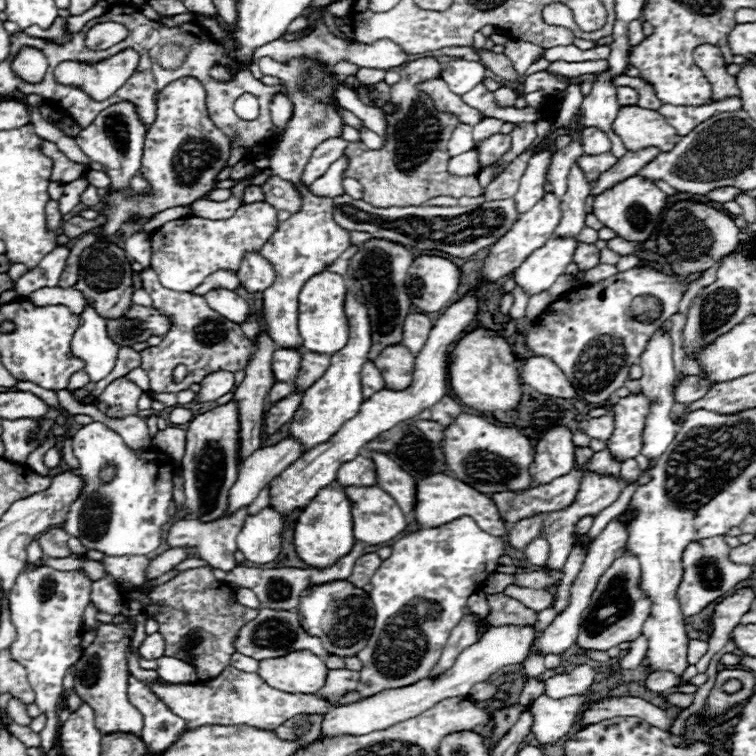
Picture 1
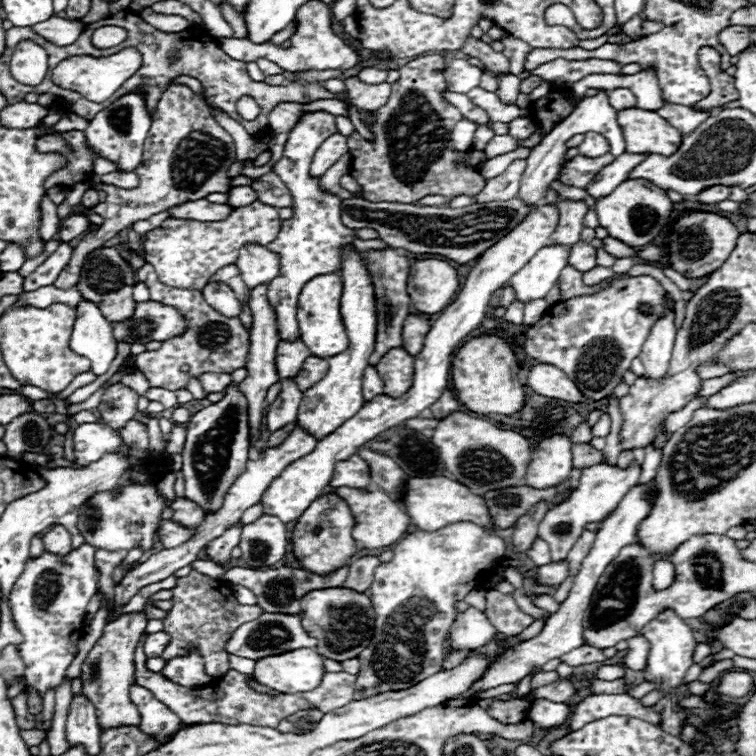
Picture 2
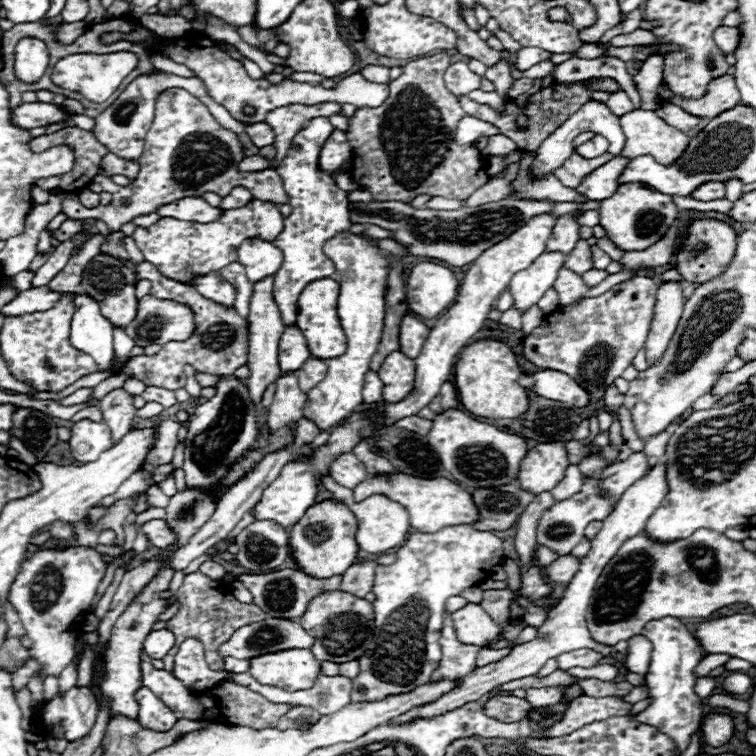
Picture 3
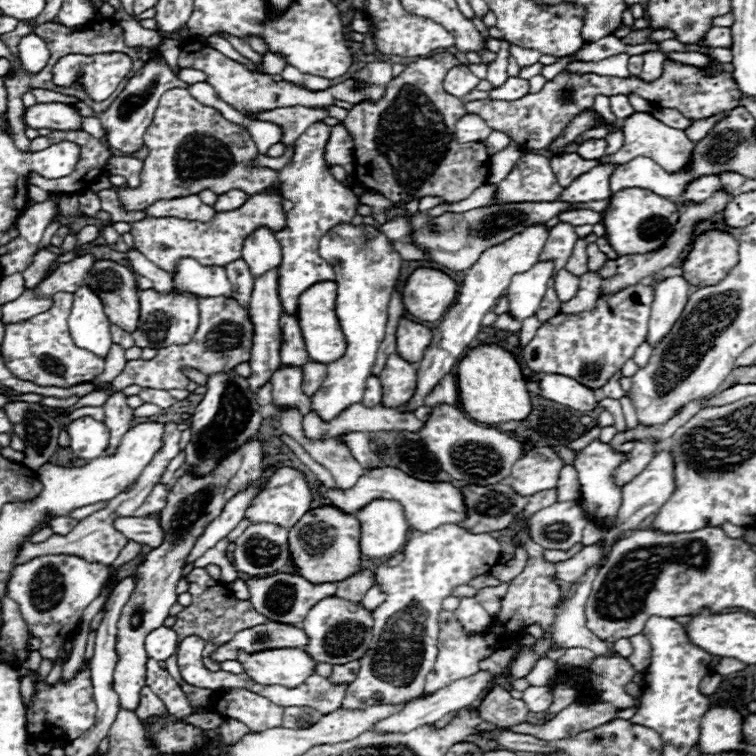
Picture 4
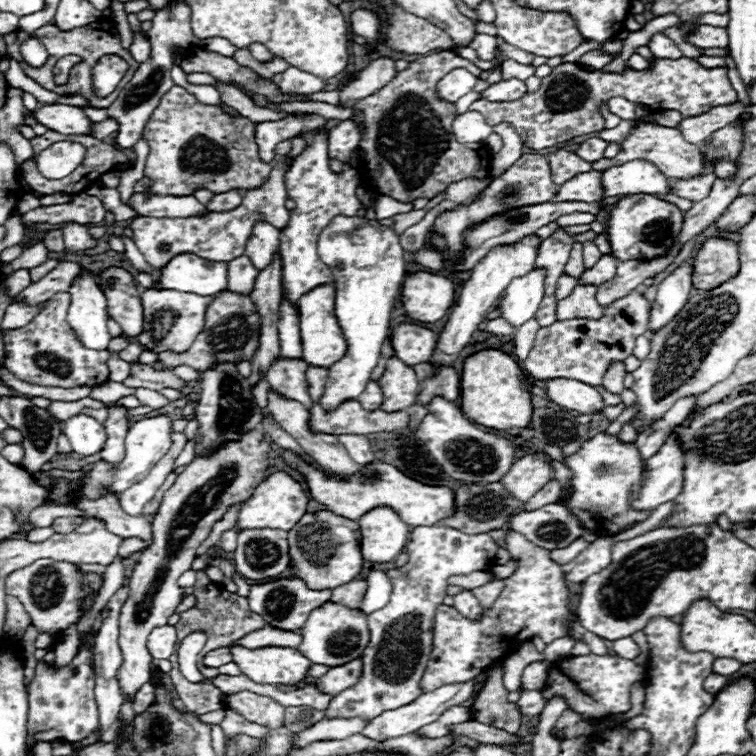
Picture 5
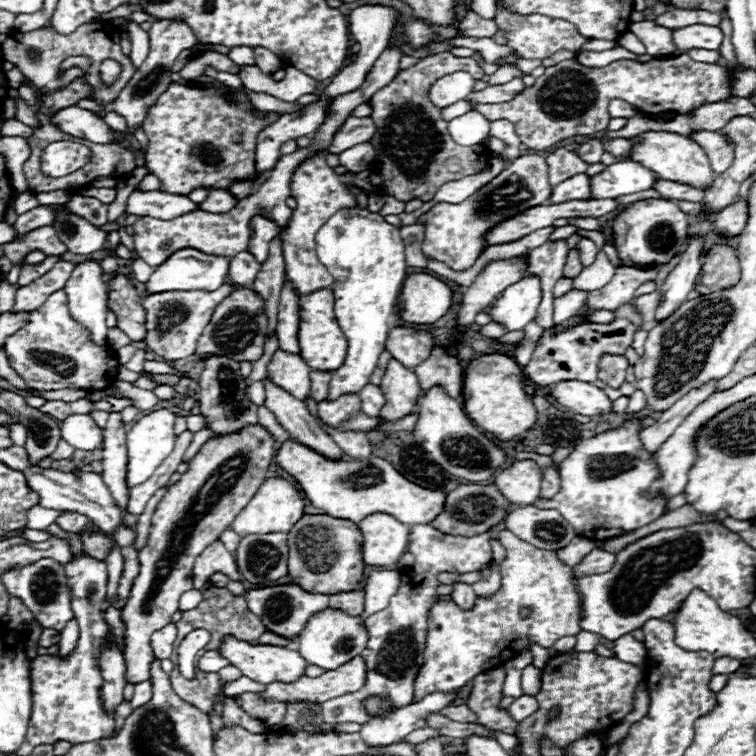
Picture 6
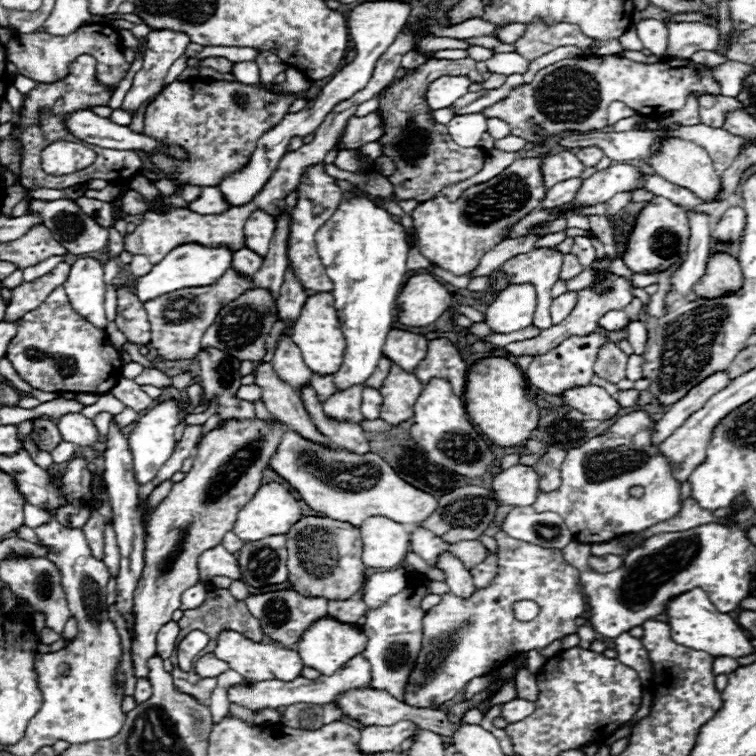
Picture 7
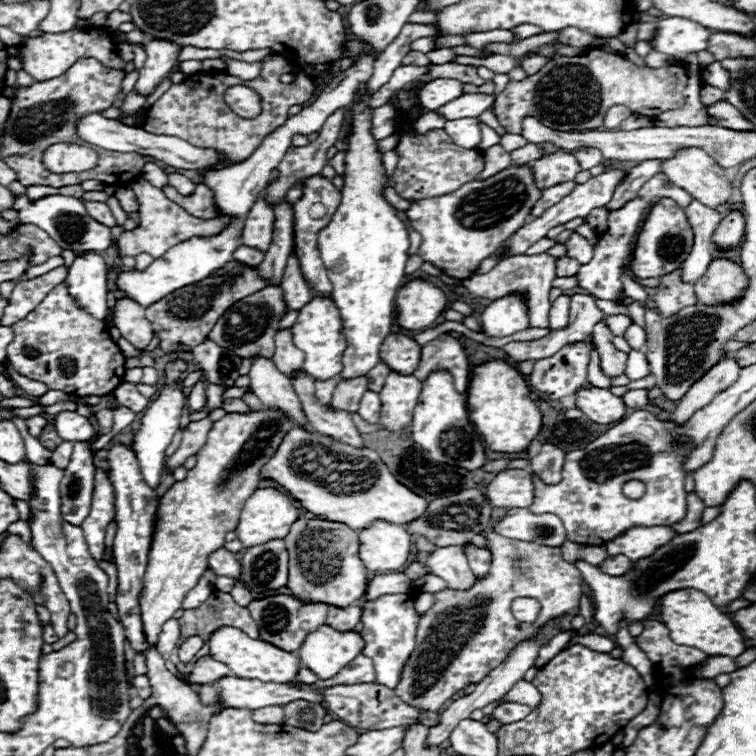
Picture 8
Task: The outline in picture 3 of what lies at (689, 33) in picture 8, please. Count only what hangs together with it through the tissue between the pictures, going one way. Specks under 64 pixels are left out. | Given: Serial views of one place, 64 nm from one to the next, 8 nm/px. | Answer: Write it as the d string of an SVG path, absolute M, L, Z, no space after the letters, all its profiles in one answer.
M720 26L712 38L714 38L716 46L724 52L734 52L738 48L738 40L740 40L738 28L728 28L728 26Z

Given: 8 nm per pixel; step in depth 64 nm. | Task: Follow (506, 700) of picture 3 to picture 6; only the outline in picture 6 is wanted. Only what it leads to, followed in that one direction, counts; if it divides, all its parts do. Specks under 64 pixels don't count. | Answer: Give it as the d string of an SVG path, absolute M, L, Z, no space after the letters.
M504 668L488 670L476 680L470 682L466 706L476 712L478 722L484 726L490 726L494 730L502 730L506 734L514 734L516 722L510 718L506 710L498 710L498 702L502 700L502 682L504 682Z

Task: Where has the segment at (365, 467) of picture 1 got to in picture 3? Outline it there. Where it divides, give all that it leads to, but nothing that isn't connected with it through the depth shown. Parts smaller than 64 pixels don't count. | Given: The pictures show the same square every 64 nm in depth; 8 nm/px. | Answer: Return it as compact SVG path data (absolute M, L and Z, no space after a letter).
M346 452L344 456L338 456L330 464L330 476L340 486L356 488L366 478L366 468L364 468L364 464L352 452Z

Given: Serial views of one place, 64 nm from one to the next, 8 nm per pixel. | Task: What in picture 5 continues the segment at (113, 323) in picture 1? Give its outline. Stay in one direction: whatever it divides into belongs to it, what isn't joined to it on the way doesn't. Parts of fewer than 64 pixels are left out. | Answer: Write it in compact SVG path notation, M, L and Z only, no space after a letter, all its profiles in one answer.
M144 290L142 292L142 308L144 308L144 332L140 334L140 338L136 338L144 348L160 354L160 352L188 352L188 348L192 346L192 342L196 340L196 336L200 334L200 330L204 328L206 322L206 310L208 304L218 298L220 292L216 296L196 296L194 292L172 292L172 290Z

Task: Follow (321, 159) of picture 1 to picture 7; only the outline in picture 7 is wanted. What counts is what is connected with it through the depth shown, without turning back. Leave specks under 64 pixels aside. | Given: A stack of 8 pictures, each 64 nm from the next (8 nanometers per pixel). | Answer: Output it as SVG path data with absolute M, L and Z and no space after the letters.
M372 112L364 118L352 116L346 124L346 132L342 138L342 148L358 148L366 142L376 142L384 134L380 112Z

